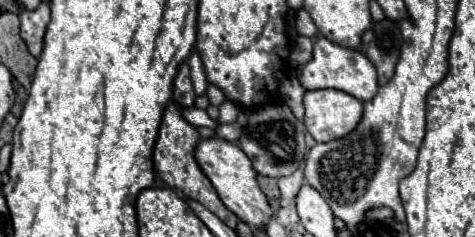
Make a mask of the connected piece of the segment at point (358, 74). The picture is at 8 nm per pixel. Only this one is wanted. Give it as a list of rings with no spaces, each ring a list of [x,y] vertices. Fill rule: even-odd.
[[[319,36],[315,40],[315,50],[313,50],[313,58],[303,66],[299,82],[305,90],[321,90],[321,88],[333,88],[333,90],[343,90],[347,94],[351,94],[353,98],[365,102],[371,100],[377,94],[377,72],[375,66],[365,58],[363,52],[357,50],[349,50],[343,46],[333,44],[331,40]]]

